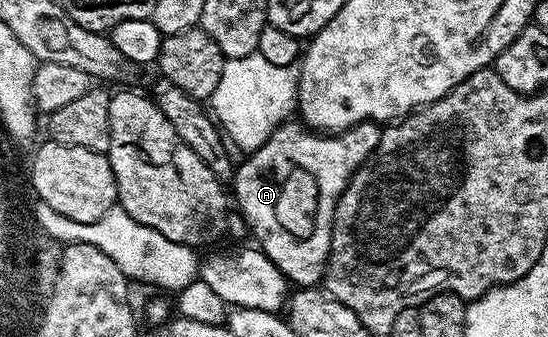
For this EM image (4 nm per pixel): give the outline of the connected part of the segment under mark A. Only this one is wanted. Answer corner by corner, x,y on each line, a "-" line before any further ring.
364,120
362,124
356,124
345,129
344,132
336,134
322,134
317,130
310,130
304,123
286,122
281,127
276,128
271,134
271,138
267,138
267,142
263,142
263,146
259,146
255,151
248,153
245,161
236,165
231,181
231,196
237,199
235,204
236,211
241,213
245,219
246,226
249,228
252,239
257,239
256,243
260,250
265,252
267,258
271,260
284,274
289,282
302,288
312,288
322,283
325,266
329,263
329,251
331,250
331,234
333,233
333,219
335,218
335,210
337,209
337,200
343,194
343,190
348,186
349,179
362,168
364,164
371,158
371,154
379,146
379,138
381,137
383,128
380,123

